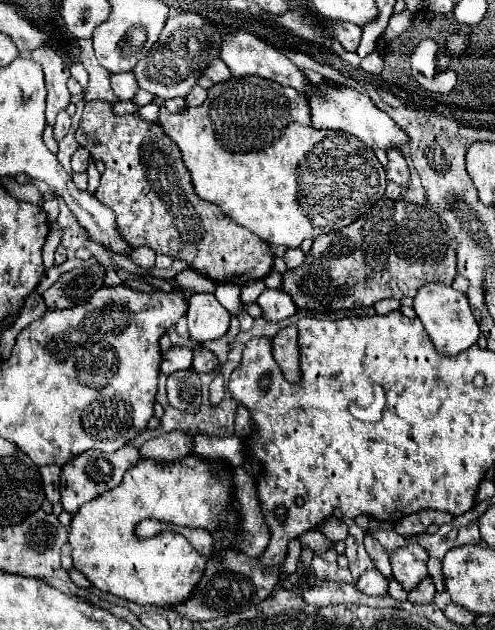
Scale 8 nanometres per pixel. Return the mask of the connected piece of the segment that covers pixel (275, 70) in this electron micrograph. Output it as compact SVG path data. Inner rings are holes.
M234 32L234 34L228 34L224 36L224 42L222 42L222 50L220 50L220 58L226 62L226 66L230 68L232 76L236 78L244 78L244 76L260 76L260 78L266 78L266 80L272 80L272 82L278 82L282 86L290 86L298 92L304 92L304 94L314 94L314 86L312 82L306 78L306 74L294 64L290 62L280 50L276 50L274 46L266 44L264 40L252 36L250 32Z

